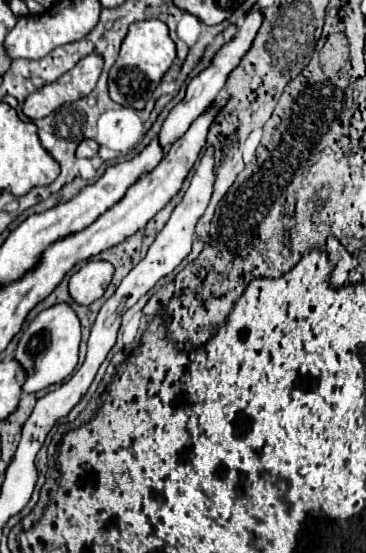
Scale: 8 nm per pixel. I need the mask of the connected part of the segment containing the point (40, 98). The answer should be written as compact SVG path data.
M99 54L85 56L75 64L75 68L65 72L61 78L27 96L23 102L23 114L29 120L37 120L51 114L65 102L75 102L87 96L95 88L101 68L103 56Z

